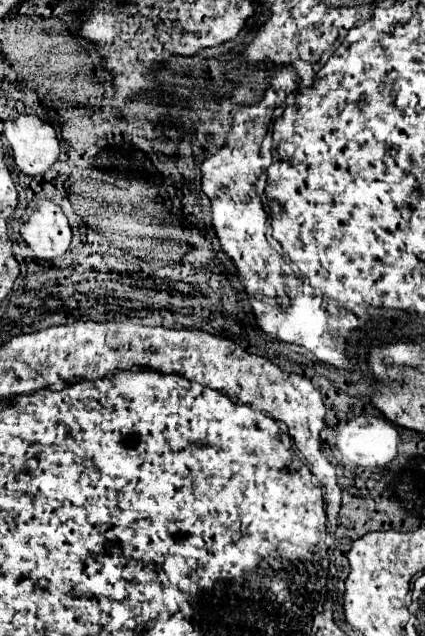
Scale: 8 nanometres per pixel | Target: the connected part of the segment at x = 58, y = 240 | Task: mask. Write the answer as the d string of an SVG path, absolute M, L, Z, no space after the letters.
M52 199L38 201L34 213L28 217L26 223L20 227L22 239L40 259L52 259L62 255L70 245L70 225L60 209Z

